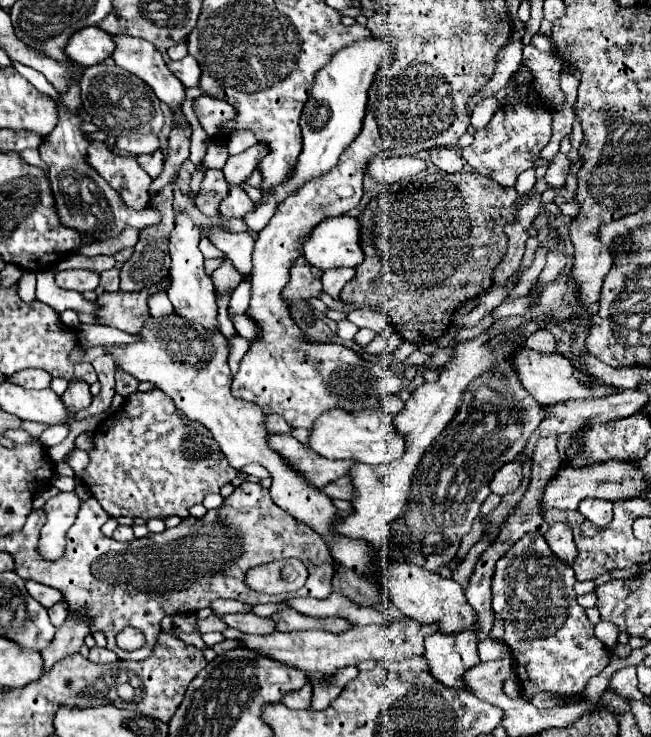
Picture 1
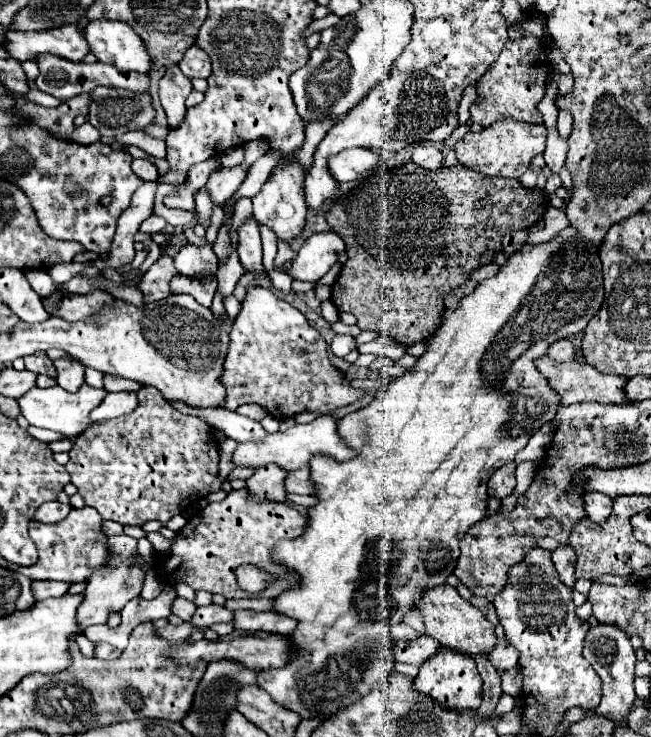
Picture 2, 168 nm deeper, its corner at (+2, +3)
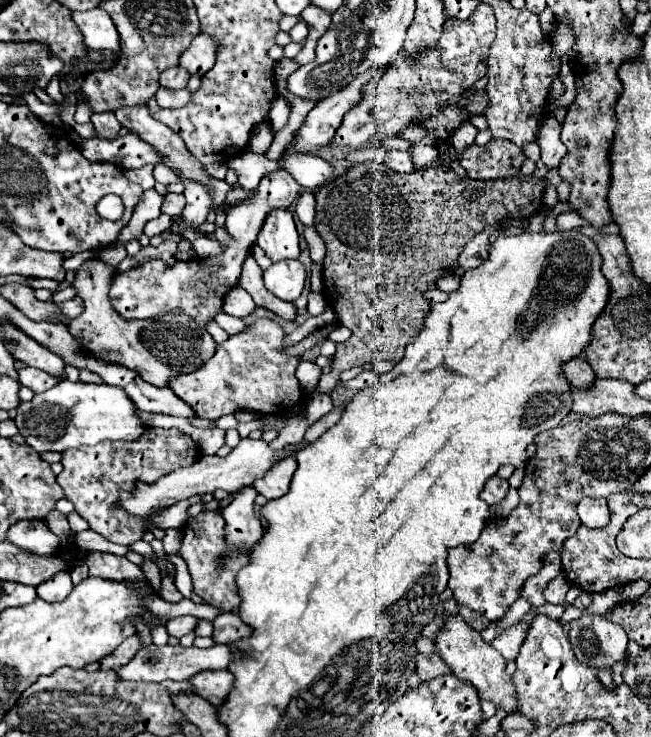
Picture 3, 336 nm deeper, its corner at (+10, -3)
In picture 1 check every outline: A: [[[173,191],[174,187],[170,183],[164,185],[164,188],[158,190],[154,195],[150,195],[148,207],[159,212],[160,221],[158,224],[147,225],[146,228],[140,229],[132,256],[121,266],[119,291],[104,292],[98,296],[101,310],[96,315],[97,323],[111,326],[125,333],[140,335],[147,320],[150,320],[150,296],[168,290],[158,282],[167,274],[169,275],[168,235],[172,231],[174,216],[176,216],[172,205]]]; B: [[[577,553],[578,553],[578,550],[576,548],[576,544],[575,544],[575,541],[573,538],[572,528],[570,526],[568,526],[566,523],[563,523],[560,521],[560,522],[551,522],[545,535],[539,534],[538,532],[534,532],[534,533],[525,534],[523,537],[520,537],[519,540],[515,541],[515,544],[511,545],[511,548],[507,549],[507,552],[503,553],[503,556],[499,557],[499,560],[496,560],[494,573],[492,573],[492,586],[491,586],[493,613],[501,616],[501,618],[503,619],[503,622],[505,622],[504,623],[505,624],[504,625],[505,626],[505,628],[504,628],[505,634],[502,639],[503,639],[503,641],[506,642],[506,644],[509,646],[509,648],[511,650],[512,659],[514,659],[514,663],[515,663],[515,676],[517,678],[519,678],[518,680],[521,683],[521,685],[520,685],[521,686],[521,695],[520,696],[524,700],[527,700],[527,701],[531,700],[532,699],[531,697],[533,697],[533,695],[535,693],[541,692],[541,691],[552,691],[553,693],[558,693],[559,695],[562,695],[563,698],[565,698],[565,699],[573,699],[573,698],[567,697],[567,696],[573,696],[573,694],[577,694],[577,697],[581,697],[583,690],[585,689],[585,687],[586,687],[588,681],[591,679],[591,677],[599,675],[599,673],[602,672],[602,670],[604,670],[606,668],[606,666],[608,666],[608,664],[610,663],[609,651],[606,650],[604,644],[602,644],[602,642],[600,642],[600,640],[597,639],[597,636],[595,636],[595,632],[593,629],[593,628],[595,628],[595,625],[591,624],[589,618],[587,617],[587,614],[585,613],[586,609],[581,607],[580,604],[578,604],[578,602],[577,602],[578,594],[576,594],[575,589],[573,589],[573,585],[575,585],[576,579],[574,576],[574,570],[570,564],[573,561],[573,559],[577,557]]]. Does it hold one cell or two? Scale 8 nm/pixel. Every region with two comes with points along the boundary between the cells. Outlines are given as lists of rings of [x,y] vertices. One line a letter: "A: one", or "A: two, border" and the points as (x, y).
A: two, border (157, 284), (151, 284), (139, 291), (119, 291)
B: two, border (544, 535), (543, 537), (548, 547), (569, 565)

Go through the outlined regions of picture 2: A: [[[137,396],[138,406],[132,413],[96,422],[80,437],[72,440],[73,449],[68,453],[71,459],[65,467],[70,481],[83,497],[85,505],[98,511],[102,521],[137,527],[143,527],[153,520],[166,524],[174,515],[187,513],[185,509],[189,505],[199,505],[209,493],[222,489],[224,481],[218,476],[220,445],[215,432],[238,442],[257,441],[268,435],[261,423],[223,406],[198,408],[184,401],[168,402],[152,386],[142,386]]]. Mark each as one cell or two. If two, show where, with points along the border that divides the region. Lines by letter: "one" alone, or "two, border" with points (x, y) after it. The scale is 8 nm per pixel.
A: two, border (169, 403), (184, 414), (200, 418), (215, 431)

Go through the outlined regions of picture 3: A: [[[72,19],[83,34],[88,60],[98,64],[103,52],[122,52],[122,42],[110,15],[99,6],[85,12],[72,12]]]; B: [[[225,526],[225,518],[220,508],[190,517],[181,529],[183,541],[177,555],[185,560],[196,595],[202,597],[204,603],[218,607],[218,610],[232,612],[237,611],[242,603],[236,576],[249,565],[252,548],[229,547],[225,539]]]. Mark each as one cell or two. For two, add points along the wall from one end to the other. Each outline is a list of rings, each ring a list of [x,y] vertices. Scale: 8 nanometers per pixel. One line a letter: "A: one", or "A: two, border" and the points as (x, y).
A: one
B: one

